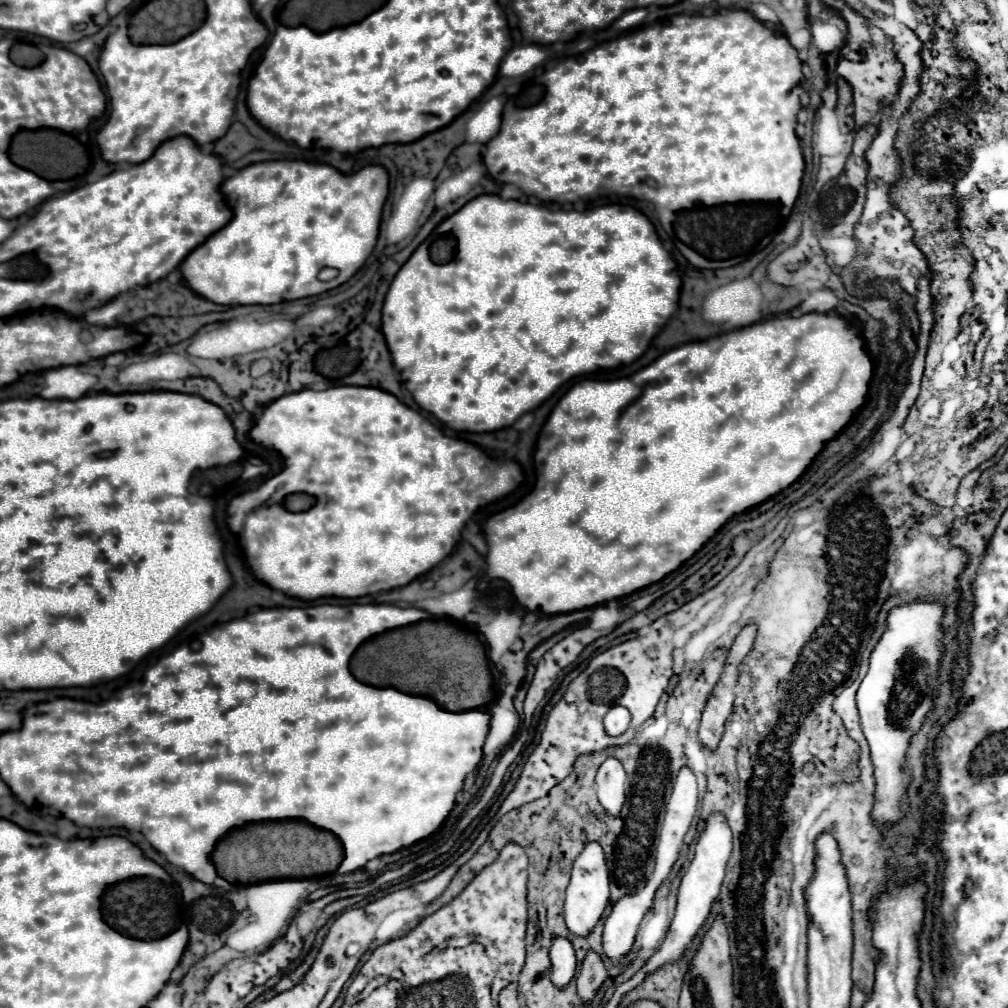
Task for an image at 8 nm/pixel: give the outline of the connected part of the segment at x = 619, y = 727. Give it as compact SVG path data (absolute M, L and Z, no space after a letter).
M612 705L604 717L604 727L608 735L622 735L630 725L630 711L622 705Z

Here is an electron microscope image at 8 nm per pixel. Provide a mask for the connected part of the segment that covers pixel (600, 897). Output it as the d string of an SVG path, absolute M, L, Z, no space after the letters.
M592 841L588 843L582 853L578 855L574 867L572 867L572 877L566 889L566 905L564 905L564 917L566 917L566 925L574 935L588 935L592 931L592 927L598 923L606 903L608 903L608 883L610 883L610 875L608 875L608 865L606 865L606 855L604 849L600 847L600 843Z

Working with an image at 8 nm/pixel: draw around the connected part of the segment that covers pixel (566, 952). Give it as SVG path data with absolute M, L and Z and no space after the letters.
M566 937L552 939L550 963L552 963L552 983L556 987L566 987L576 973L576 957L570 939Z

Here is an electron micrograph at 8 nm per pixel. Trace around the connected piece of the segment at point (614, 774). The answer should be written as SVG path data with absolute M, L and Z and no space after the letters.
M608 757L596 775L596 791L600 805L610 813L618 815L626 801L626 771L620 759Z

